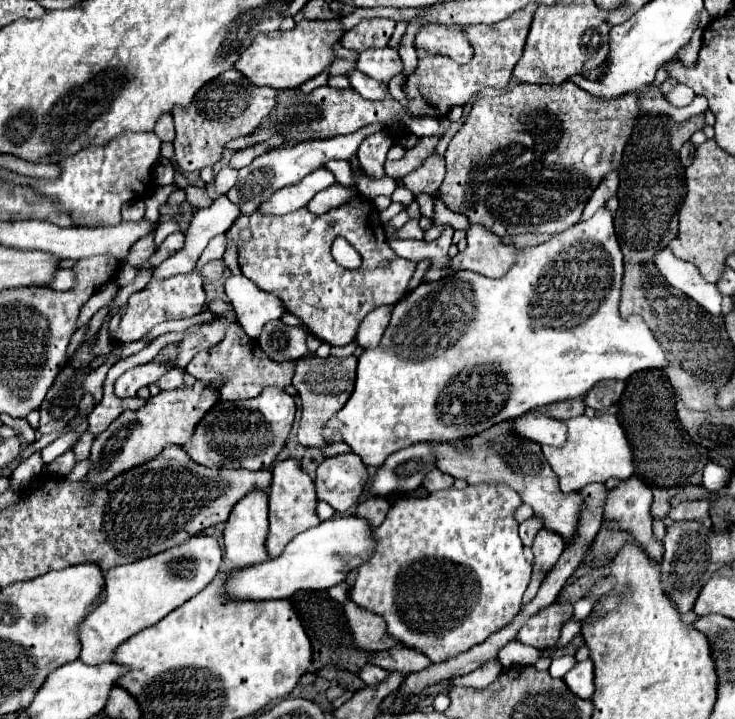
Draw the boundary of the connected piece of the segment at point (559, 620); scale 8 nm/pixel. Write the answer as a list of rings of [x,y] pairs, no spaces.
[[[553,603],[549,605],[549,609],[543,609],[541,613],[529,619],[529,625],[521,629],[517,641],[523,645],[531,645],[535,649],[553,647],[559,639],[563,623],[567,623],[571,617],[573,617],[573,605]]]

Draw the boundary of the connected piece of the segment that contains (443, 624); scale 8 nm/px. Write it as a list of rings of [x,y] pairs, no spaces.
[[[479,485],[465,489],[445,489],[427,497],[403,497],[393,503],[385,521],[373,529],[375,553],[359,565],[349,599],[377,613],[387,623],[387,635],[409,649],[441,663],[495,633],[521,609],[523,593],[531,579],[531,563],[523,557],[523,543],[517,535],[513,511],[521,505],[509,487]]]

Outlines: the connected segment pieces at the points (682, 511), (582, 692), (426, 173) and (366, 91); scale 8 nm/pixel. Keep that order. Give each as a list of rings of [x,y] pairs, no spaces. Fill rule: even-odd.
[[[683,501],[677,507],[673,507],[669,511],[669,517],[673,521],[683,521],[683,519],[697,519],[701,523],[705,523],[707,527],[711,527],[711,519],[709,519],[709,501]]]
[[[585,659],[575,663],[575,667],[563,677],[567,687],[581,699],[591,699],[593,695],[593,661]]]
[[[429,155],[419,169],[415,169],[403,177],[403,183],[415,195],[417,193],[433,195],[433,193],[437,193],[441,181],[443,181],[443,175],[445,175],[445,161],[439,155]],[[439,171],[441,171],[441,179],[439,179]]]
[[[353,69],[347,73],[347,79],[351,83],[351,87],[361,93],[365,99],[381,99],[385,97],[385,91],[383,91],[383,85],[371,77],[365,77],[361,71]]]

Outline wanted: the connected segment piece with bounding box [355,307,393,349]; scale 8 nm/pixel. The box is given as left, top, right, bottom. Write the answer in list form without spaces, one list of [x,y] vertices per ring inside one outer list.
[[[377,307],[375,311],[371,311],[371,313],[363,319],[363,323],[361,323],[359,331],[357,331],[355,341],[357,341],[361,347],[365,347],[365,349],[375,347],[375,345],[381,341],[381,335],[383,335],[385,327],[389,325],[391,311],[393,311],[393,307]]]

